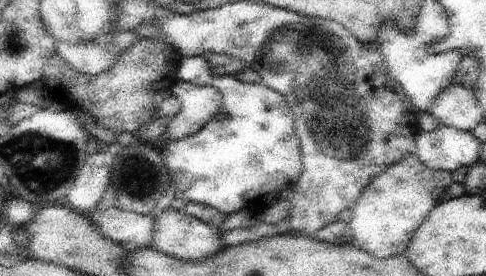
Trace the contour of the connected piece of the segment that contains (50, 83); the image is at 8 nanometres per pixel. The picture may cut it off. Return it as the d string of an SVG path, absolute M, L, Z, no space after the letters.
M141 35L139 41L135 41L127 51L123 51L111 69L101 73L101 75L87 75L77 71L73 65L69 65L58 52L51 55L49 63L43 69L43 77L41 77L41 85L43 85L43 93L49 99L62 103L68 109L78 109L95 117L94 123L103 125L115 136L121 135L123 131L127 131L136 135L143 127L151 123L156 116L157 107L152 102L154 96L161 90L169 90L178 80L178 71L180 67L181 57L179 53L170 44L167 45L161 39L153 39Z

